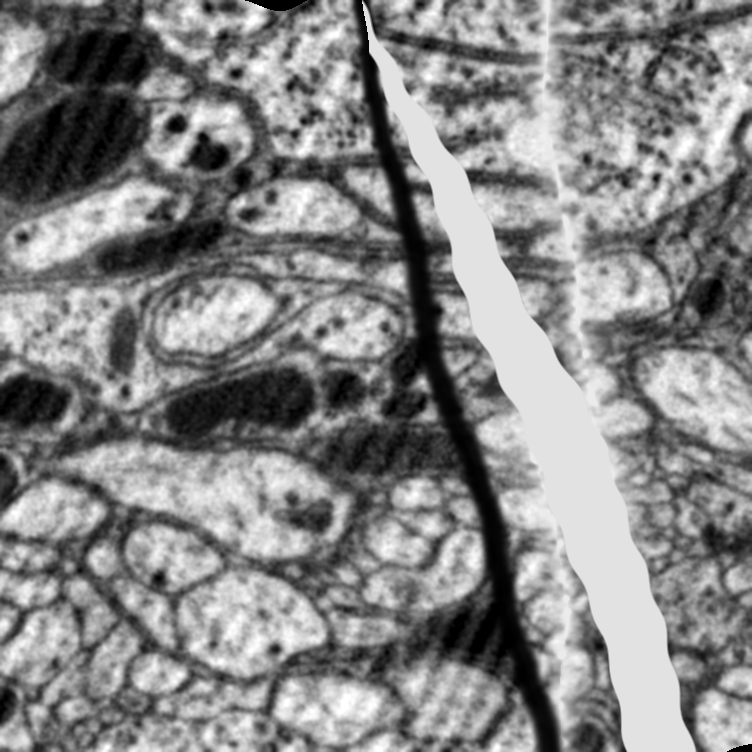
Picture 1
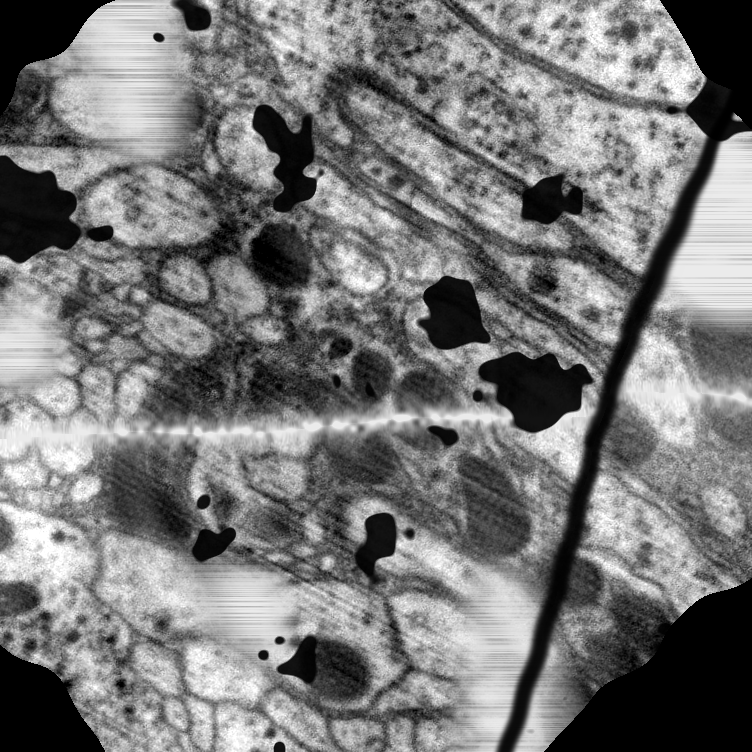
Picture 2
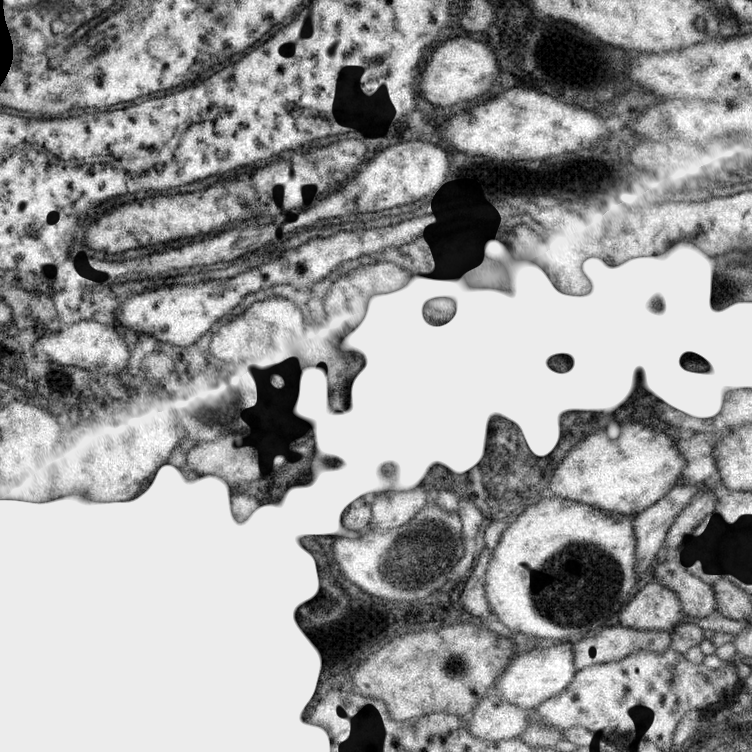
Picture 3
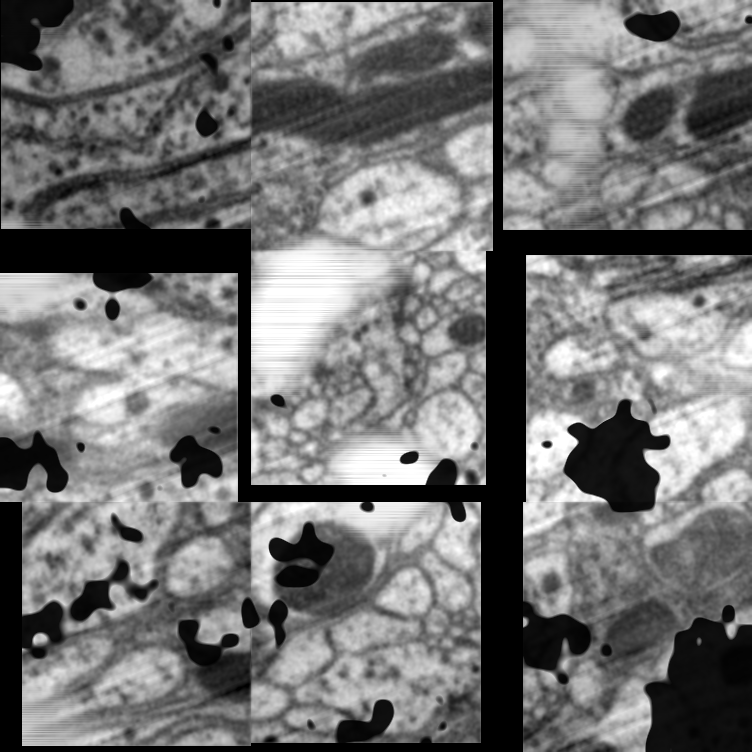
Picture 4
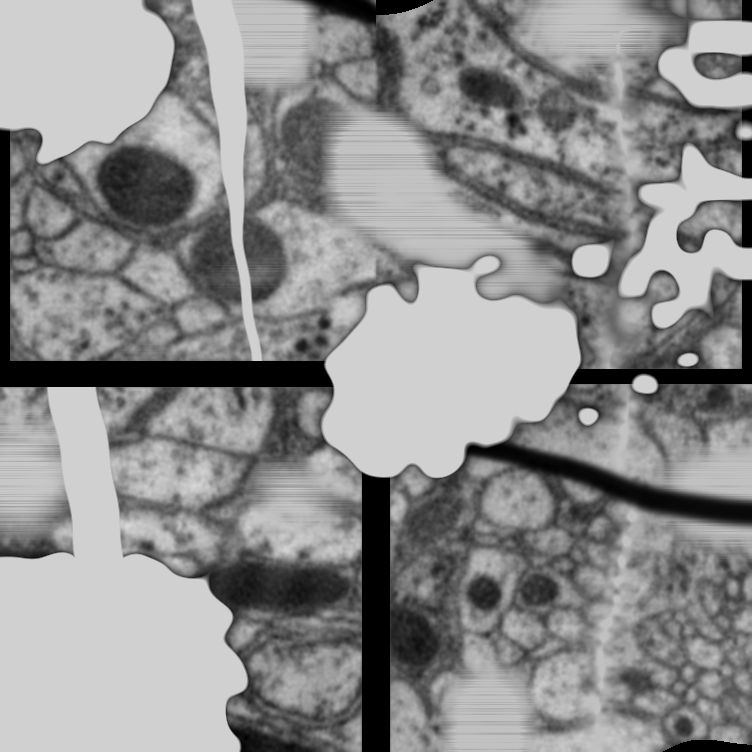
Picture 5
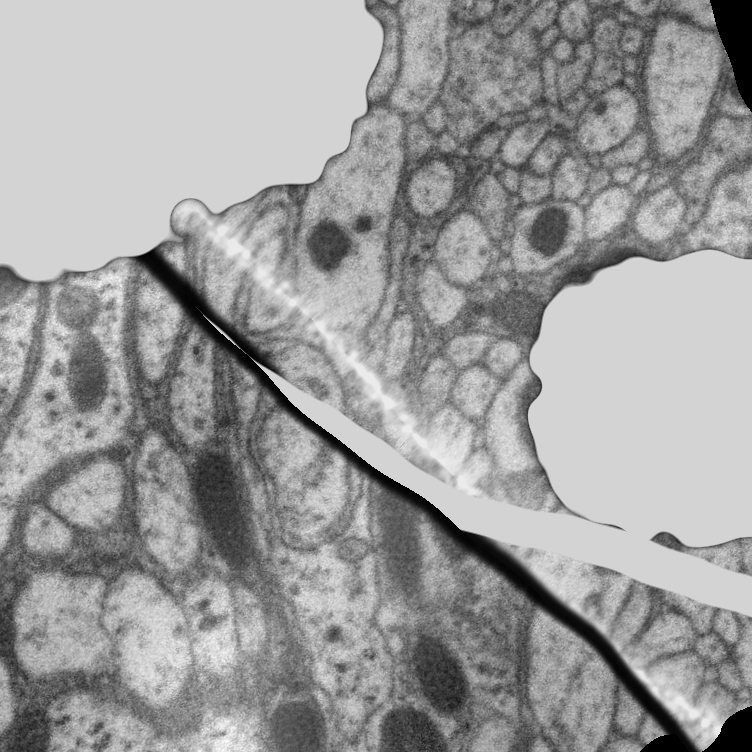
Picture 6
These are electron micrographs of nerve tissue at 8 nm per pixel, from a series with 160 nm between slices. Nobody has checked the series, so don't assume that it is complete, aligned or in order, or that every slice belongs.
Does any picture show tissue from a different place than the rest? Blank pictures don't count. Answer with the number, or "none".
none

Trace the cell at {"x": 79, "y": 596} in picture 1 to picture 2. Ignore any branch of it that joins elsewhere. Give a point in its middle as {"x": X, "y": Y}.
{"x": 431, "y": 737}

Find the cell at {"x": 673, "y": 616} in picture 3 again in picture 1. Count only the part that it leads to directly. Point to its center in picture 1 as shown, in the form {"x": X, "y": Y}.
{"x": 156, "y": 677}

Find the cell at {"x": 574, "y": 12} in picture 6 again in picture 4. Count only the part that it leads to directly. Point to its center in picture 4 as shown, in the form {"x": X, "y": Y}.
{"x": 313, "y": 413}

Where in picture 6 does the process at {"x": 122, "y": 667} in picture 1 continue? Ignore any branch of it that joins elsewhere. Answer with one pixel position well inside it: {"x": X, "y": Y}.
{"x": 682, "y": 671}

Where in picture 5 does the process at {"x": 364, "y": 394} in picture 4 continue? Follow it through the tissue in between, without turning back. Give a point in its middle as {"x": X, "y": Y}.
{"x": 666, "y": 650}

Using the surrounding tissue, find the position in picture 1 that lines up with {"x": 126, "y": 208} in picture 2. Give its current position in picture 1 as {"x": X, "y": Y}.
{"x": 697, "y": 406}

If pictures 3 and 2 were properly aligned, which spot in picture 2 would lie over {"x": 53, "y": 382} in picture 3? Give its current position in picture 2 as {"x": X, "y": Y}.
{"x": 186, "y": 113}

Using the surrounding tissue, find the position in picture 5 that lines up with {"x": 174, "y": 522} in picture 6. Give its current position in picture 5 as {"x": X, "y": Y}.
{"x": 313, "y": 535}

